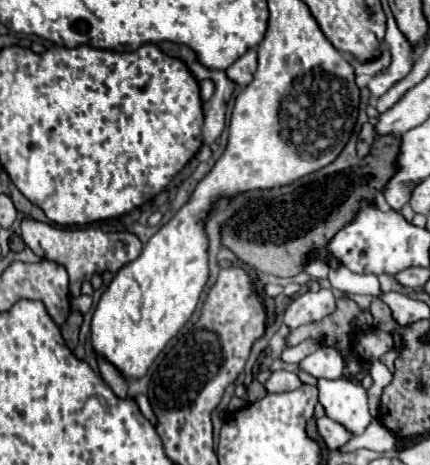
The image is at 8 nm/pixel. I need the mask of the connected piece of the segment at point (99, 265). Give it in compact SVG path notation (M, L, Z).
M24 217L20 229L22 229L22 239L26 241L26 245L40 259L56 261L68 269L72 295L80 295L80 285L84 279L90 279L94 273L104 273L104 271L116 273L126 263L134 261L142 251L142 243L138 241L136 235L124 231L120 235L112 235L112 239L110 239L102 229L94 224L70 228L54 226L49 222L42 223L42 221L34 221L30 217Z

